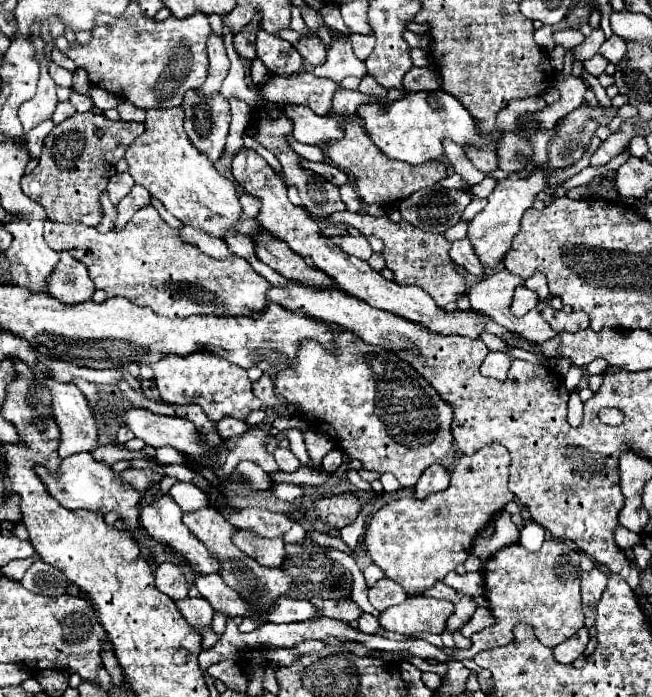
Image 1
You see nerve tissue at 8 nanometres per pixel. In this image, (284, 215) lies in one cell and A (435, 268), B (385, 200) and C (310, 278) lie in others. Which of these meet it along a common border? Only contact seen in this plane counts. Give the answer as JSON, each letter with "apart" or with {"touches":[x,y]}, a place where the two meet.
{"A":{"touches":[420,288]},"B":"apart","C":{"touches":[283,243]}}

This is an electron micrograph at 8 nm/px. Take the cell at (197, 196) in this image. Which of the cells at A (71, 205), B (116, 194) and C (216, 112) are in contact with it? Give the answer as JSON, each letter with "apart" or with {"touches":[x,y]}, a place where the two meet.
{"A":{"touches":[134,139]},"B":{"touches":[131,177]},"C":{"touches":[190,141]}}

